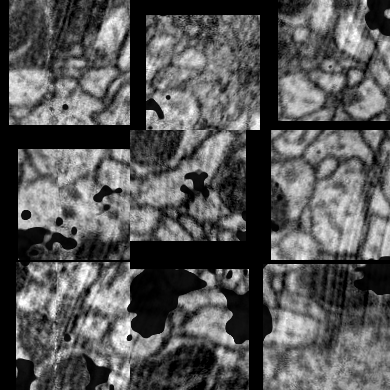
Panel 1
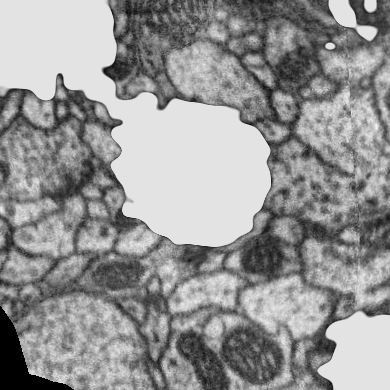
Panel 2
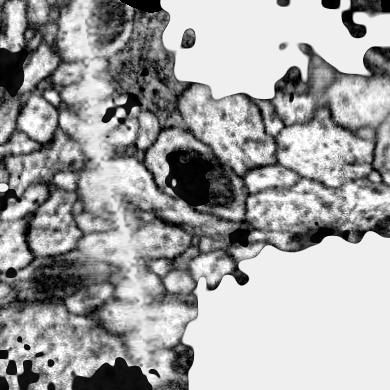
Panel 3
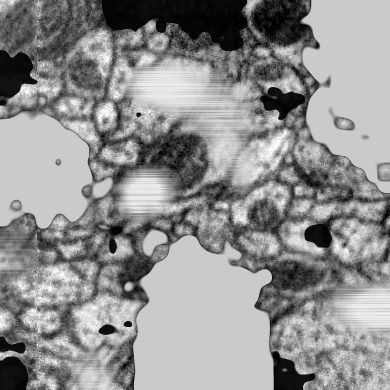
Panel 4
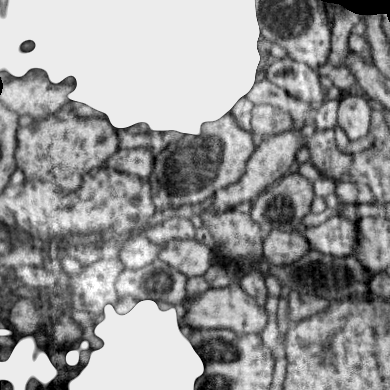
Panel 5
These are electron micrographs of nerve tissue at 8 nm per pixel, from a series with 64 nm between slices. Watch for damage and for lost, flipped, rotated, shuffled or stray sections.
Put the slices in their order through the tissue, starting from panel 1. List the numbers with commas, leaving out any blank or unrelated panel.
1, 3, 5, 4, 2

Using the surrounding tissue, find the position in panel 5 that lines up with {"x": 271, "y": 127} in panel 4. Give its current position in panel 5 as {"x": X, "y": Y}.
{"x": 284, "y": 128}

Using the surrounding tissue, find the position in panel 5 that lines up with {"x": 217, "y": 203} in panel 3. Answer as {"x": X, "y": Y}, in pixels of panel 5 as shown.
{"x": 179, "y": 192}

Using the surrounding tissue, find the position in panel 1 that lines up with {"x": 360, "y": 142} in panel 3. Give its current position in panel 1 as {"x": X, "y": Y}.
{"x": 29, "y": 114}

